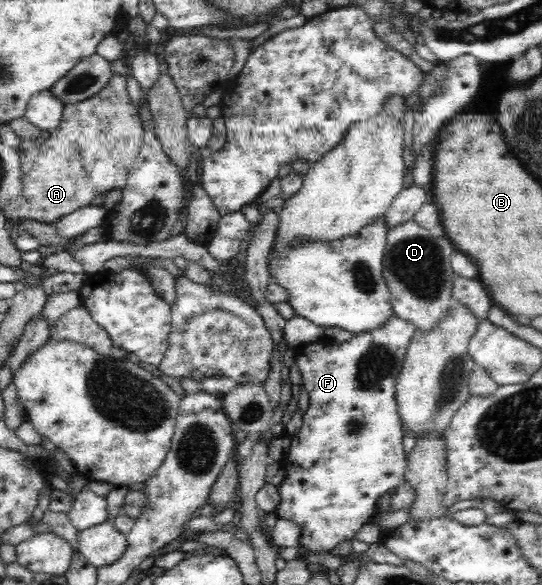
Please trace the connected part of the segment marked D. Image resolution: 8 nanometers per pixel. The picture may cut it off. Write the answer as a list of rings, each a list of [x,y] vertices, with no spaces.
[[[413,219],[389,229],[383,257],[383,272],[390,292],[390,303],[394,315],[407,321],[417,331],[434,329],[453,302],[454,272],[451,268],[453,245],[447,238],[437,238]]]

